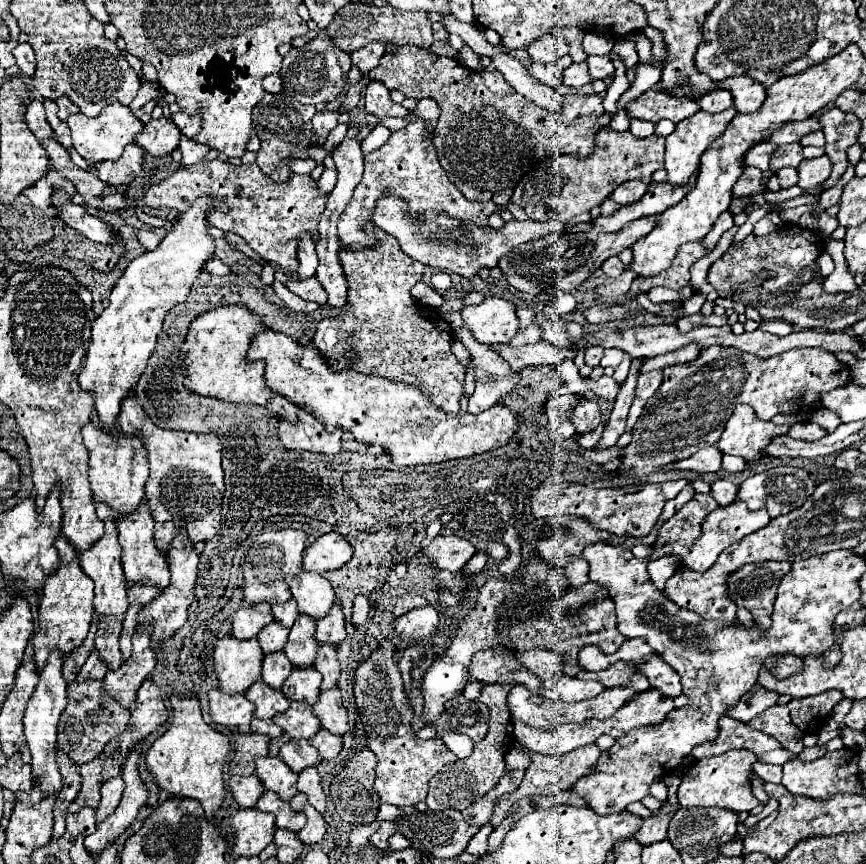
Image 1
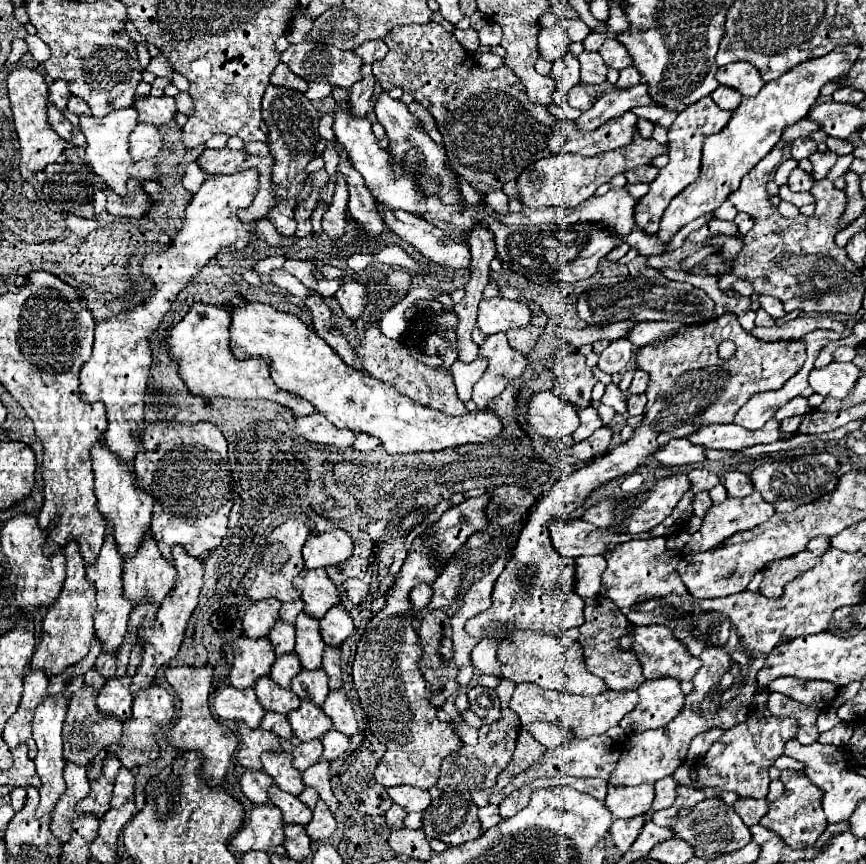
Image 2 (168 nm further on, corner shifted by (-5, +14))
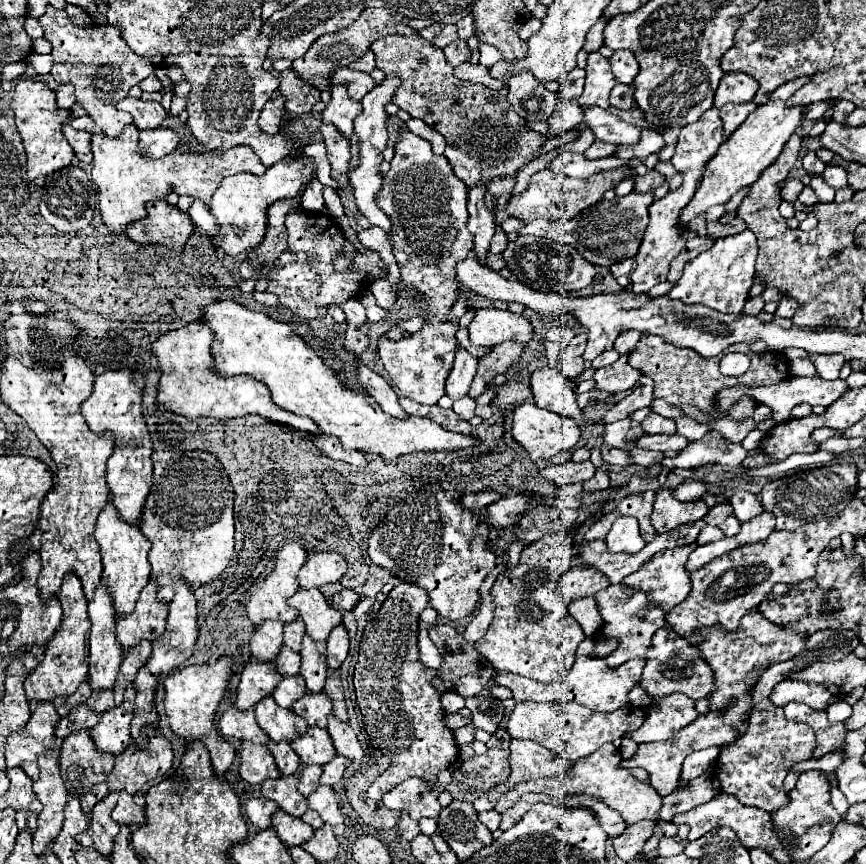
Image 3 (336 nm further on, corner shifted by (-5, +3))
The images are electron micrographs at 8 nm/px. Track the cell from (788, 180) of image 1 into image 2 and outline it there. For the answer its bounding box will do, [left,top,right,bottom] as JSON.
[788,168,814,192]

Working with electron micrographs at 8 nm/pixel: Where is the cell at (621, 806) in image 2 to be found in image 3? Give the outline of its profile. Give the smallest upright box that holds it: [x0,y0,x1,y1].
[496,743,662,825]

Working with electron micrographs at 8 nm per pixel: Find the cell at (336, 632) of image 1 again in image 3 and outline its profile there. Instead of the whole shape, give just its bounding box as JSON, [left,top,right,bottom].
[328,625,348,669]

